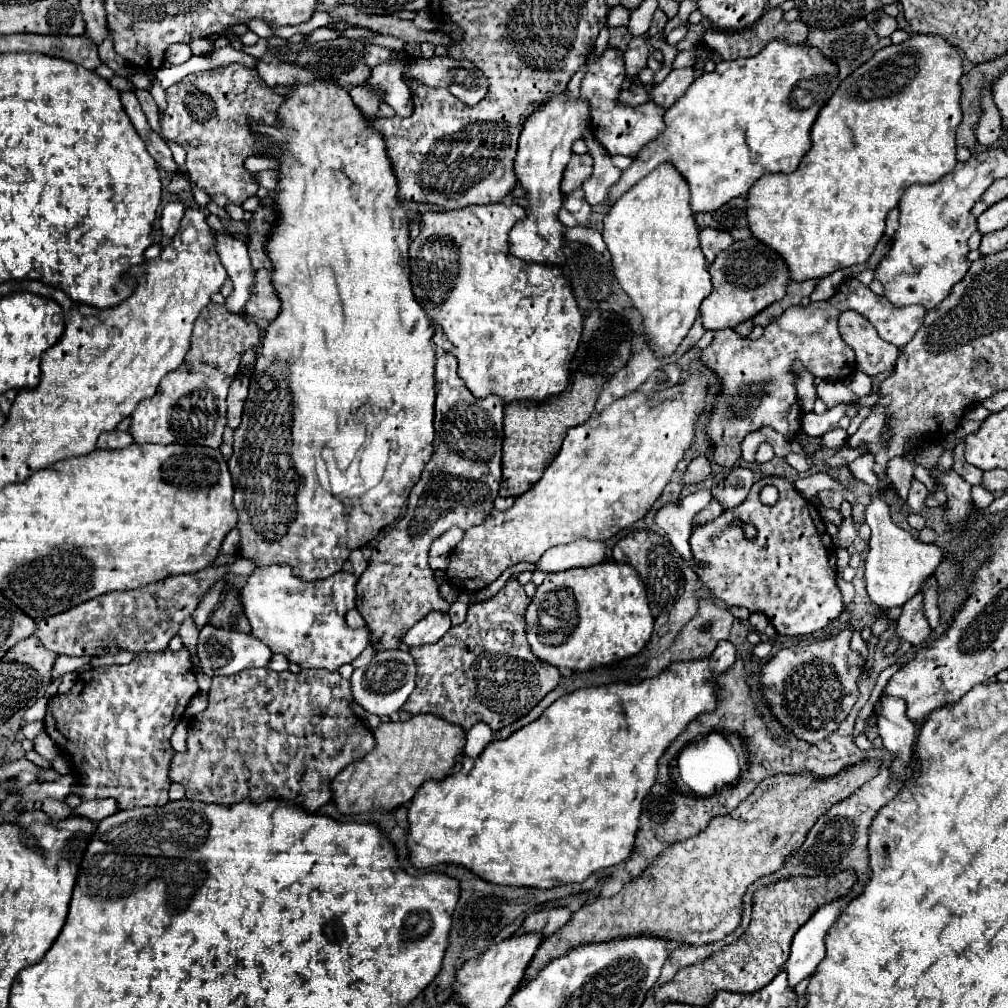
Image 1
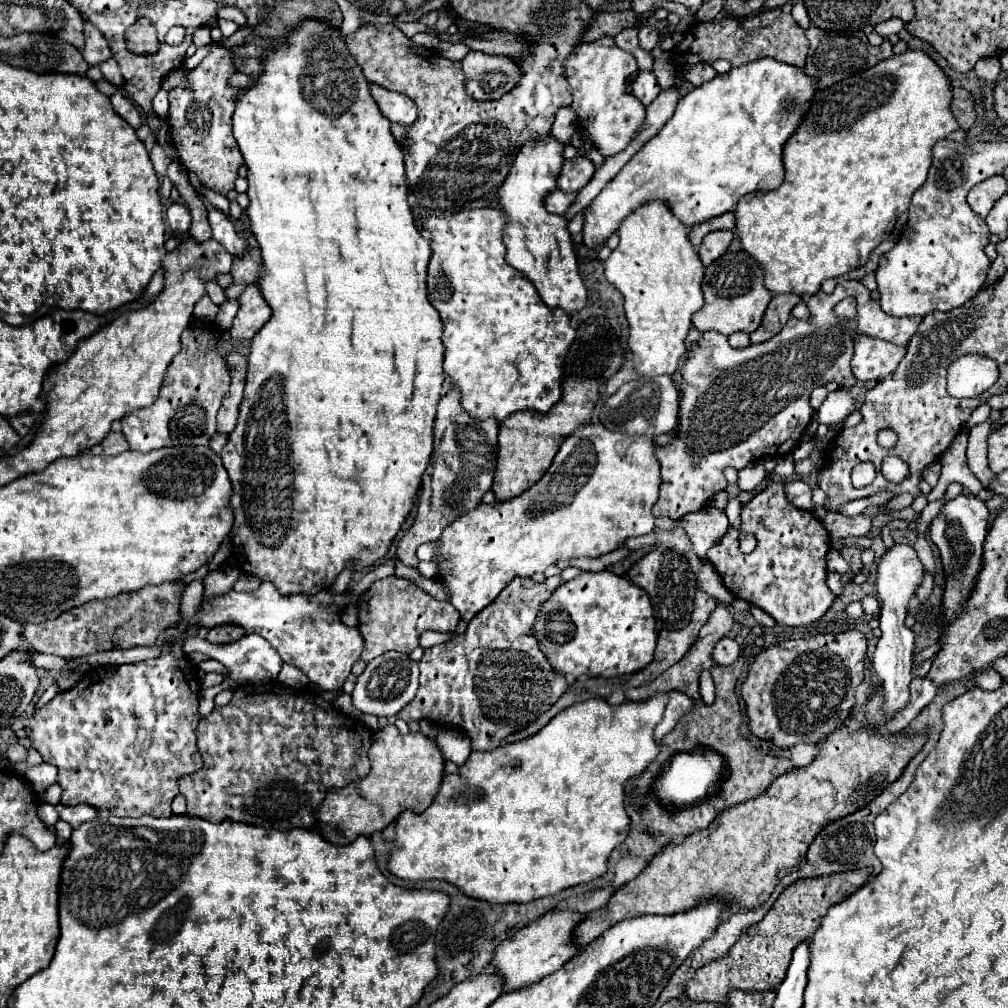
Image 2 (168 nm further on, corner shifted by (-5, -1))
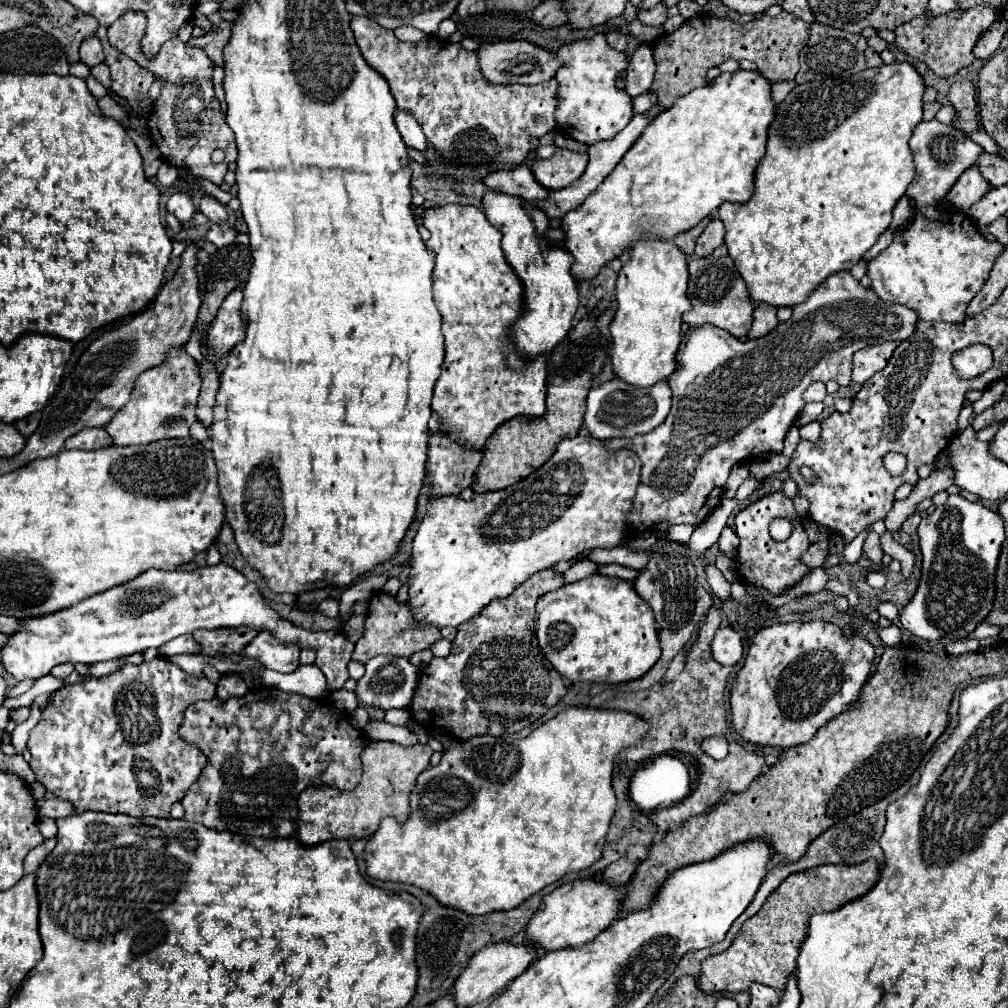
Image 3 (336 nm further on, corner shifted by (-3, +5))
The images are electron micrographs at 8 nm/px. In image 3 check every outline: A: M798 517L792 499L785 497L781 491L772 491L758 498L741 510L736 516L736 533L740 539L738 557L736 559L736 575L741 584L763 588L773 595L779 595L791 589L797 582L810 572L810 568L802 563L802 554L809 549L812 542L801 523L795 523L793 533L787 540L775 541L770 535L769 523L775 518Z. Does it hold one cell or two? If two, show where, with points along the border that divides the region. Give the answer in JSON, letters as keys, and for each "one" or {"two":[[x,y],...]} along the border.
{"A":"one"}

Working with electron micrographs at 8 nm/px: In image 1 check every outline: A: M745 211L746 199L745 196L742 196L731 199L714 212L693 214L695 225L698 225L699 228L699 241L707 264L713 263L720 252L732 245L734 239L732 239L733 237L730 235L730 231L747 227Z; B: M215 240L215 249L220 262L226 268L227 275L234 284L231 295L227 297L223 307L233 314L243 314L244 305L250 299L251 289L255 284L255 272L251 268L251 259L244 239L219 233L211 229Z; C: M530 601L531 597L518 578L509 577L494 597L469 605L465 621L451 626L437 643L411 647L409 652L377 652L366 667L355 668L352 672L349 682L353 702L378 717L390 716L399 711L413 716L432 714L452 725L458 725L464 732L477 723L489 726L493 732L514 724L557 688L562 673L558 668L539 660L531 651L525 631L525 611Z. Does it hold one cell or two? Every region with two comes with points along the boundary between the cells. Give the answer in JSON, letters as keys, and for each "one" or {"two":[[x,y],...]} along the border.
{"A":{"two":[[699,230],[705,227],[712,227],[729,232]]},"B":"one","C":{"two":[[409,651],[415,664],[414,688],[400,707],[400,710]]}}

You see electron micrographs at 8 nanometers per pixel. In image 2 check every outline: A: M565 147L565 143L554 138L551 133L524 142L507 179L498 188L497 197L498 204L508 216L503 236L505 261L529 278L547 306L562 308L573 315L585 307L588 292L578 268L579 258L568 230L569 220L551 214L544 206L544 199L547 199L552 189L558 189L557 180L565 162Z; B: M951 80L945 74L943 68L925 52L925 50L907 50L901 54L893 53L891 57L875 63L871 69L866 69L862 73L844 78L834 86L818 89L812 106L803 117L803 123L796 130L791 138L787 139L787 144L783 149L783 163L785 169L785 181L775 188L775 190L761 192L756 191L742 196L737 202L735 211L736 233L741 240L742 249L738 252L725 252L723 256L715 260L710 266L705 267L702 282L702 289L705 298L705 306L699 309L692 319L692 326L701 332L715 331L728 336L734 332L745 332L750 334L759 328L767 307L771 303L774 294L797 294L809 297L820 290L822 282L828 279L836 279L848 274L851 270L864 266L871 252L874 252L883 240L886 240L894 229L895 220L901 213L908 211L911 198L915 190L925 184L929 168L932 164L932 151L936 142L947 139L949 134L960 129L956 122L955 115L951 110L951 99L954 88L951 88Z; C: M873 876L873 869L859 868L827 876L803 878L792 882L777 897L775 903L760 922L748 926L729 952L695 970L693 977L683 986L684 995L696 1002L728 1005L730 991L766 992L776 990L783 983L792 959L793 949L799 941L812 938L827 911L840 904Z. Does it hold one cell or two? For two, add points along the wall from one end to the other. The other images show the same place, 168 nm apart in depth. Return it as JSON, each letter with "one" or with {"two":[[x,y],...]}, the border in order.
{"A":"one","B":{"two":[[742,249],[763,268],[763,284],[773,294]]},"C":"one"}

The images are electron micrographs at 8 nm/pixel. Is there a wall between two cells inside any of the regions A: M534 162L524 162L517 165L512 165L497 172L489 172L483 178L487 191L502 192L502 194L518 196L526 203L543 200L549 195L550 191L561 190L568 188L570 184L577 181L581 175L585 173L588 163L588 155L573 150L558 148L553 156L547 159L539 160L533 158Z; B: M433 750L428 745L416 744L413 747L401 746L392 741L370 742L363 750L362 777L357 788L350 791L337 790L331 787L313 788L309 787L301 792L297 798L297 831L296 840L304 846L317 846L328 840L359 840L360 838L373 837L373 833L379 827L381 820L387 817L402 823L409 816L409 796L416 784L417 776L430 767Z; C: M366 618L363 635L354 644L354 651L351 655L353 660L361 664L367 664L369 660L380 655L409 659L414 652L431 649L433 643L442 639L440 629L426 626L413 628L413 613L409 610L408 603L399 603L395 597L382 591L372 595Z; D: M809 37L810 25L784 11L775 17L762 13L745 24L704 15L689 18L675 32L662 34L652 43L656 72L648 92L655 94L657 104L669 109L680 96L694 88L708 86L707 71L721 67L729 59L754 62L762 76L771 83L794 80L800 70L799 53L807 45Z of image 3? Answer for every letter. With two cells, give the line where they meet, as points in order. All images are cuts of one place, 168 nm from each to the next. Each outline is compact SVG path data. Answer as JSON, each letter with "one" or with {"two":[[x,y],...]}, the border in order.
{"A":{"two":[[529,162],[529,169],[534,178],[549,191]]},"B":"one","C":"one","D":"one"}

